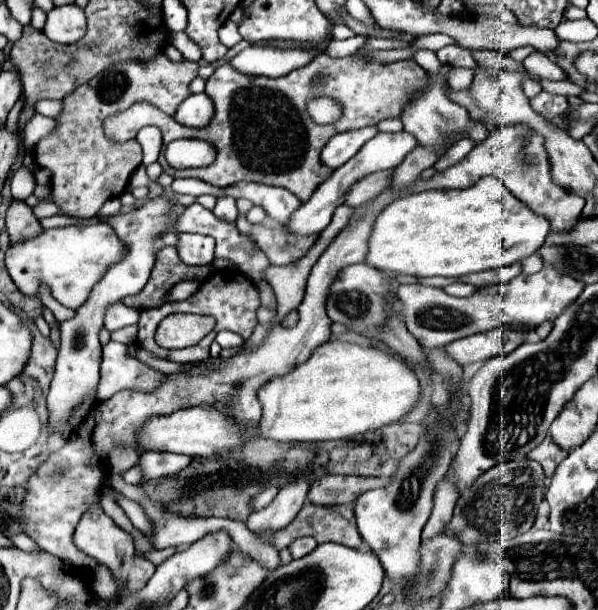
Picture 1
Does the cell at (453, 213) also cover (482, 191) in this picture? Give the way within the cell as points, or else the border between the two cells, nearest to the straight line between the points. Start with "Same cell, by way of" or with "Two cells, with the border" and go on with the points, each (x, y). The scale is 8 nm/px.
Same cell, by way of (465, 202)

